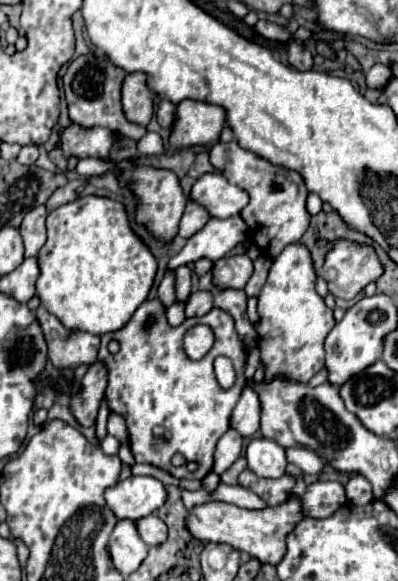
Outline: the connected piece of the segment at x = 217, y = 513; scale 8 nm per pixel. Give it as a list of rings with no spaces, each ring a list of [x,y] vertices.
[[[290,496],[278,506],[268,506],[262,510],[246,510],[226,502],[206,502],[194,506],[188,516],[188,530],[202,542],[226,542],[240,552],[248,552],[262,564],[278,564],[286,554],[286,534],[302,520],[302,498]]]

